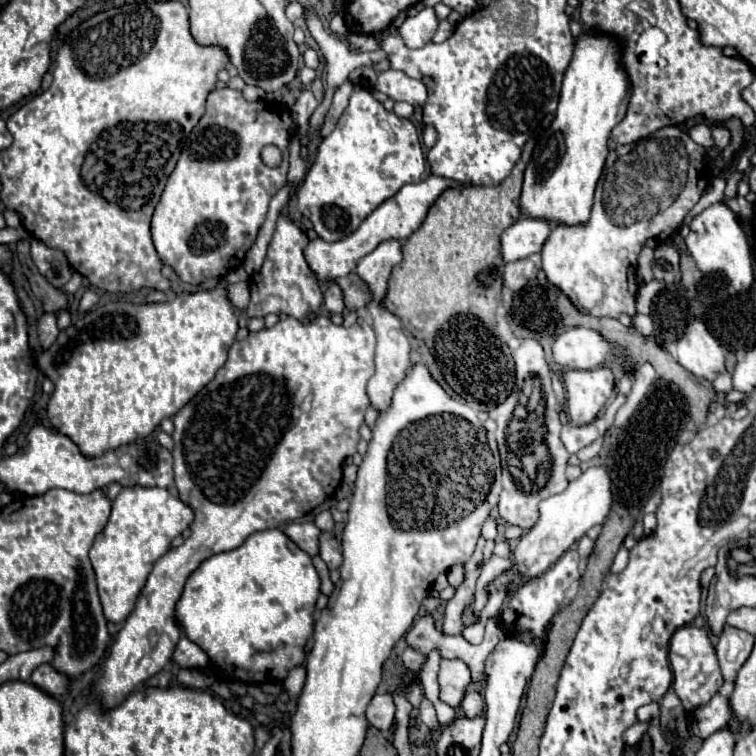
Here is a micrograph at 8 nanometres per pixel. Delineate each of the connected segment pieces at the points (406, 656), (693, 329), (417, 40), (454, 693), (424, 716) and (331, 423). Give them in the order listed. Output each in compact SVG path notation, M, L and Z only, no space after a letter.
M406 647L404 653L402 653L402 661L410 671L420 673L420 669L422 669L422 665L426 661L426 655L418 655L418 651L414 651L412 647Z
M692 319L676 339L676 359L696 377L714 379L724 369L724 349L700 319Z
M424 7L418 15L406 17L406 21L400 25L398 31L410 49L418 49L432 41L436 29L438 29L438 19L434 9Z
M442 659L438 671L440 699L446 705L458 707L466 695L466 687L470 685L470 669L460 659Z
M424 697L422 699L422 705L420 705L420 721L430 729L430 731L438 731L440 729L440 723L436 719L436 711L432 707L432 703Z
M324 315L308 325L286 317L272 329L262 329L250 333L244 341L236 341L216 377L176 413L176 429L172 433L174 479L178 497L194 511L192 535L154 563L132 613L116 633L114 645L102 663L100 677L94 681L94 697L104 709L114 709L118 703L124 703L138 685L144 685L170 661L182 635L174 619L174 607L186 579L202 561L240 547L256 531L276 529L300 519L320 507L328 495L334 495L342 481L342 463L348 455L356 453L360 441L360 425L368 409L366 383L374 375L374 349L376 333L360 317L348 329L334 325Z

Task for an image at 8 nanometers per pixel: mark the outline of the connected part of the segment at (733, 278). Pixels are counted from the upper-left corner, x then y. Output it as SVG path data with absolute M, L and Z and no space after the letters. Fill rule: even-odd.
M722 203L710 205L690 223L686 247L692 253L692 257L696 259L696 265L702 273L724 273L736 291L744 291L746 287L750 287L754 275L752 275L748 239L738 223L738 215L732 213L726 205L722 205Z

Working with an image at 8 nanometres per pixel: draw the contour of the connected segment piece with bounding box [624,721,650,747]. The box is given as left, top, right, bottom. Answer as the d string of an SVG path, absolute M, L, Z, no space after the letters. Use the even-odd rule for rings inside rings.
M646 721L646 723L636 723L634 727L630 727L630 729L626 731L626 735L624 735L626 746L632 747L638 744L642 736L648 733L648 729L650 729L650 723L648 723L648 721Z

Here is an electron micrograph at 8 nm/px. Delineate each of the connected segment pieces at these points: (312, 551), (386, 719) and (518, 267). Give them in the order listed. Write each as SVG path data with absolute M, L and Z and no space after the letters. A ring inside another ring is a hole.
M290 523L282 531L302 551L306 551L308 555L318 555L318 535L322 531L314 523Z
M374 695L370 701L370 707L366 711L368 723L378 727L380 731L388 731L390 725L394 723L394 701L392 695Z
M540 253L530 255L518 263L508 263L504 269L504 285L516 293L520 291L524 285L528 285L530 281L536 279L540 271Z

